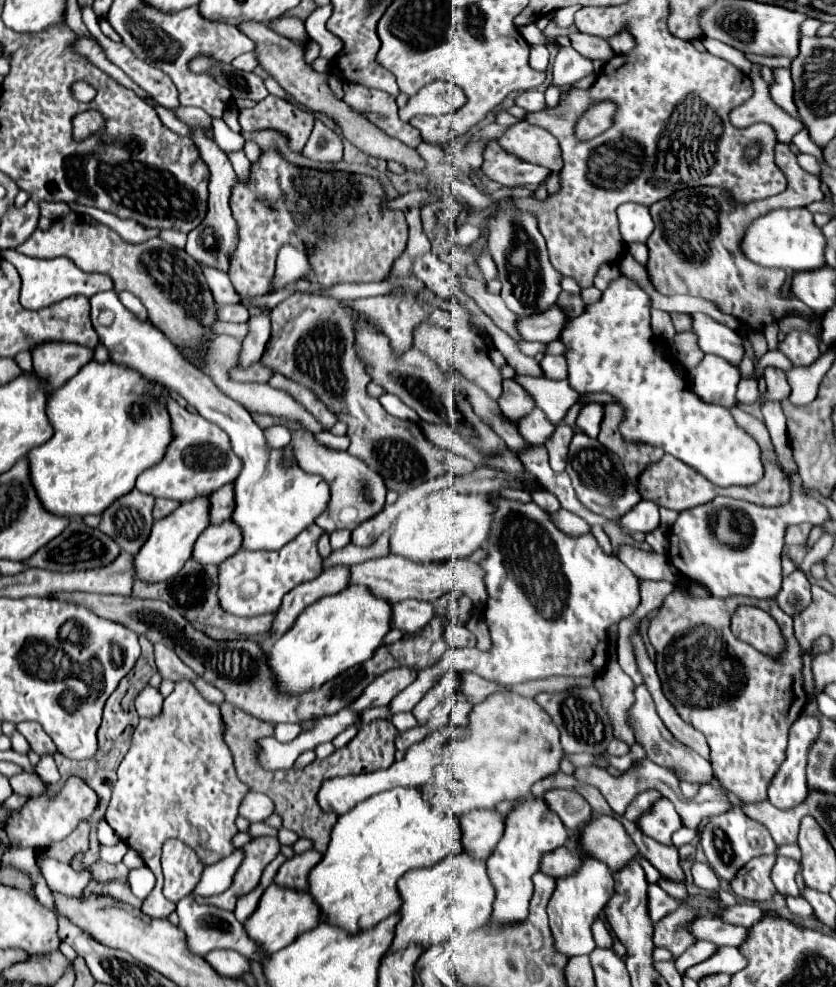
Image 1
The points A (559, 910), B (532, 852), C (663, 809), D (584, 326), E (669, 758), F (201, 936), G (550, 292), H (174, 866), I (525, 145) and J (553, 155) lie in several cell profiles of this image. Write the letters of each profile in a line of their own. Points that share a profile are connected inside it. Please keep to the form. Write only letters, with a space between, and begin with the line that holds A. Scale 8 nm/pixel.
A
B
C
D
E
F
G
H
I J

